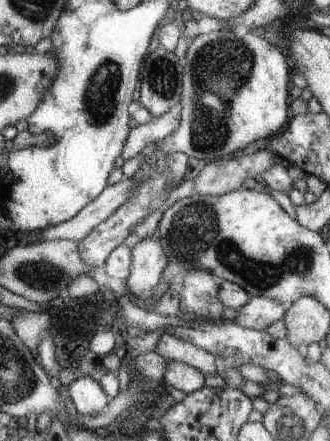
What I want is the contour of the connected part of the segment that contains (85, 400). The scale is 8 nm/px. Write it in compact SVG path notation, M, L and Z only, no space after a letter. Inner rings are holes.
M90 375L82 376L69 383L68 397L76 413L96 415L108 408L110 397L103 387Z

